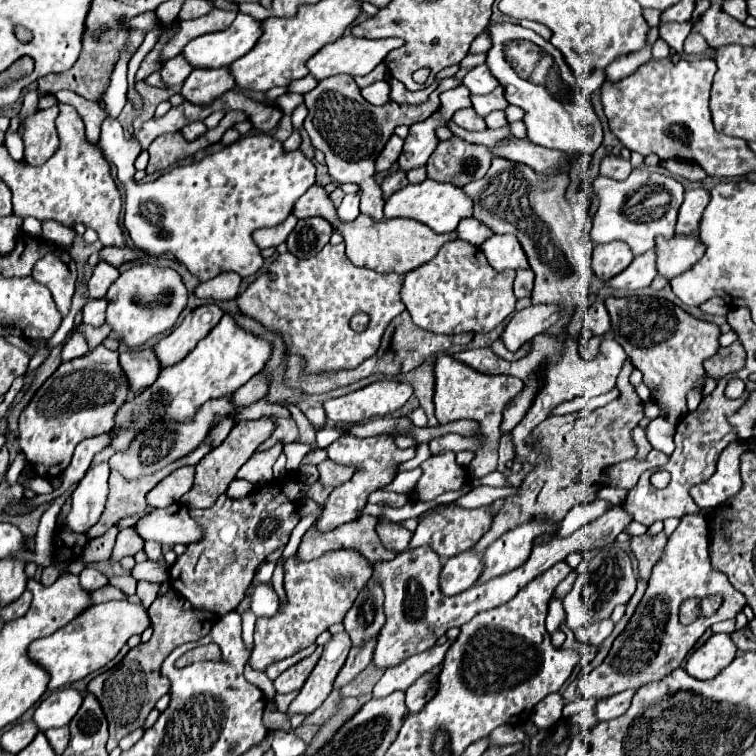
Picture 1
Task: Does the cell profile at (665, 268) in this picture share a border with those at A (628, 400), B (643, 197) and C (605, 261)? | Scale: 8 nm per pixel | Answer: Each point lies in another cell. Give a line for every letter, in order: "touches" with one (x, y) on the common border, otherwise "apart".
A: apart
B: touches (661, 236)
C: apart

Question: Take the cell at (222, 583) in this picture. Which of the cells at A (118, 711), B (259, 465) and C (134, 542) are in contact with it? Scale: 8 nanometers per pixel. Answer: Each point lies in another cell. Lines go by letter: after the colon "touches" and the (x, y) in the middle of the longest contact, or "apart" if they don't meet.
A: touches (207, 610)
B: touches (265, 485)
C: apart

